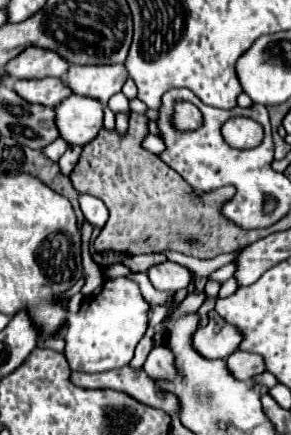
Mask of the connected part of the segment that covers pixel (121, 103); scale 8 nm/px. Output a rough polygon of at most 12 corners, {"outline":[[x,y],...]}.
{"outline":[[122,92],[108,100],[114,114],[130,112]]}

